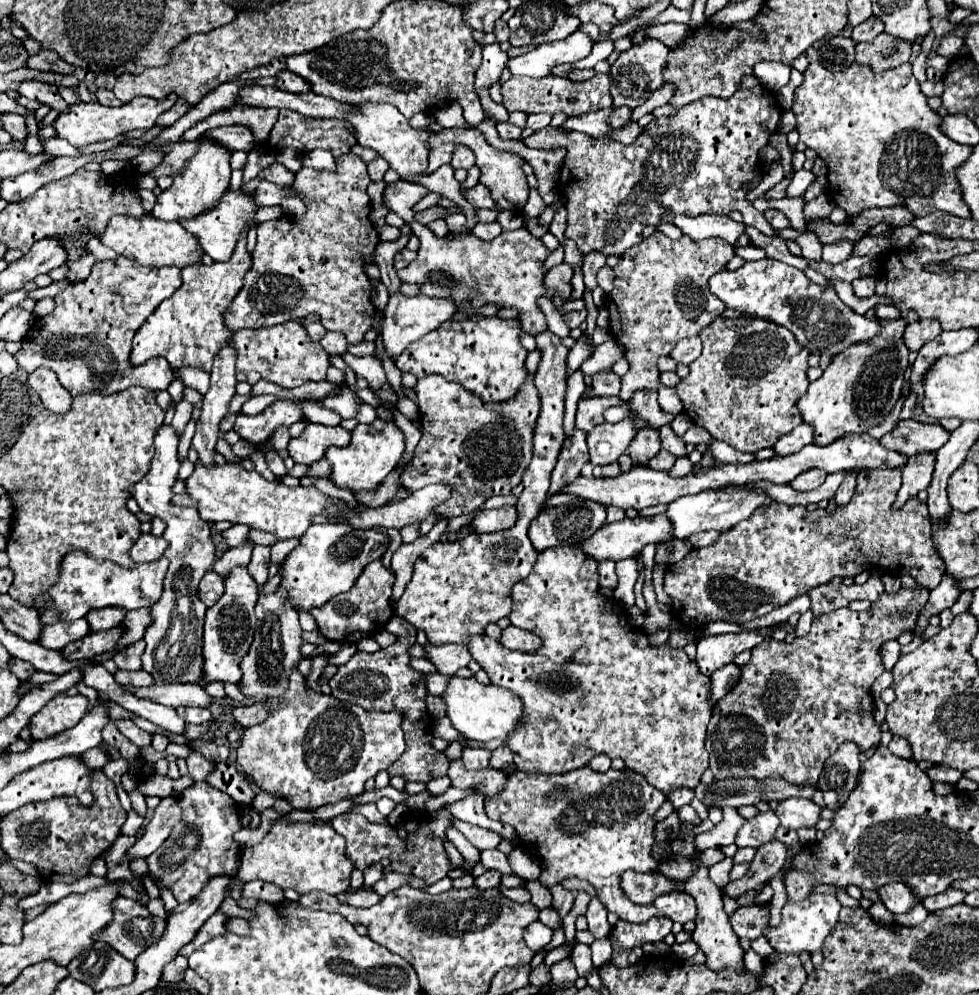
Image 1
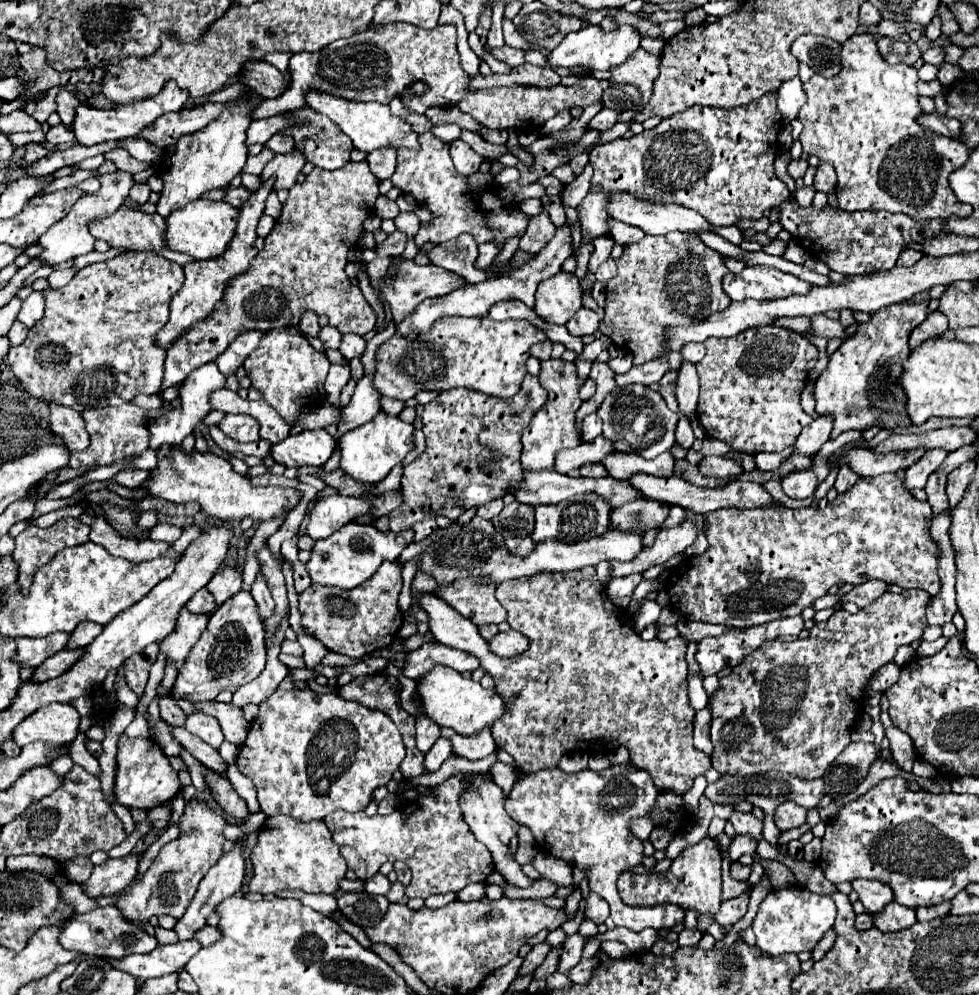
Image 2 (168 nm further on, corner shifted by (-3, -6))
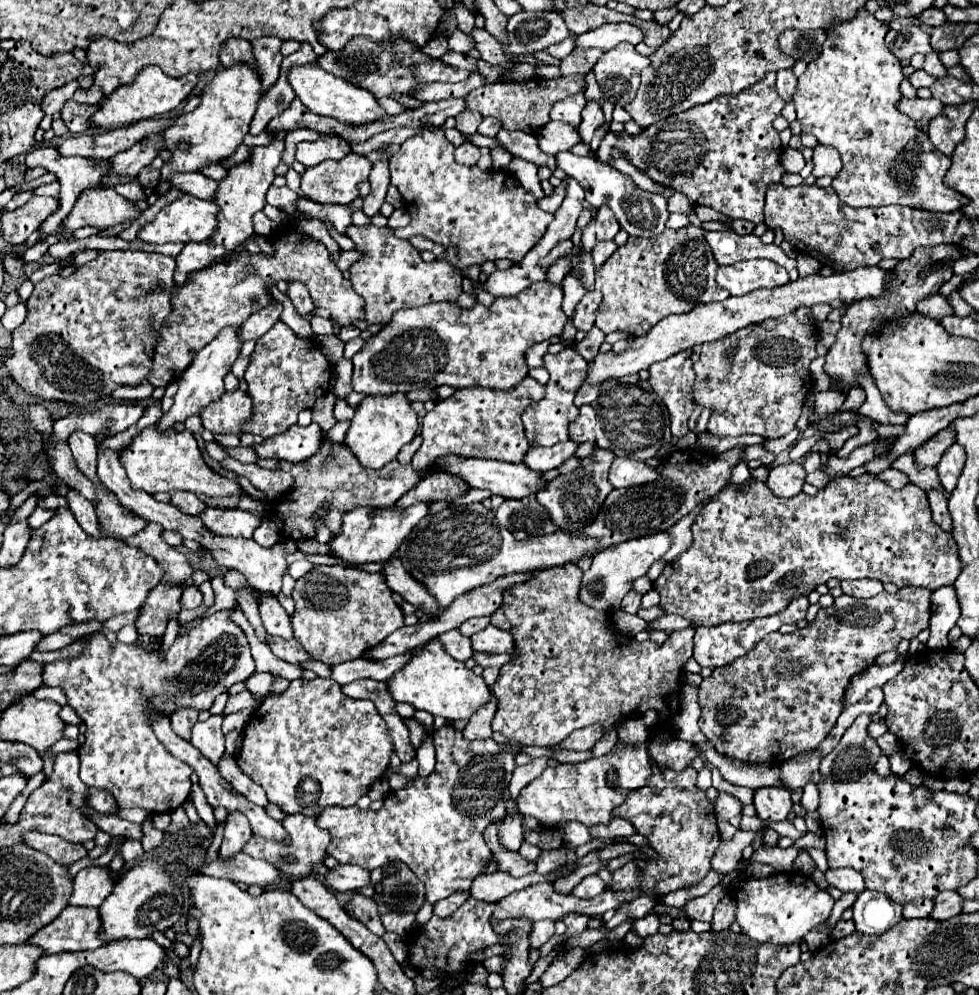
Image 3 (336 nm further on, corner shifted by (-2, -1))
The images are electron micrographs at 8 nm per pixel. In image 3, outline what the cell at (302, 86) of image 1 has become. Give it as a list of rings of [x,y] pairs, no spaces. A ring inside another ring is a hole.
[[[229,39],[221,47],[221,65],[223,67],[233,67],[237,63],[245,63],[257,71],[257,61],[253,59],[253,47],[245,39]]]

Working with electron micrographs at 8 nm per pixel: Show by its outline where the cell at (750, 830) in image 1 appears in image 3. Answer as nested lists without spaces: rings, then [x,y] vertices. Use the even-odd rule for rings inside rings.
[[[719,793],[719,799],[715,801],[717,819],[731,819],[731,817],[741,815],[741,811],[743,811],[743,805],[739,799],[735,799],[733,795],[727,795],[727,793]]]

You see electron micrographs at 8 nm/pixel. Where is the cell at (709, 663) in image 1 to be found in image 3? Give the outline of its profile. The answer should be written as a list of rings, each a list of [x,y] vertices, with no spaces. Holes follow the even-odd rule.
[[[799,597],[793,603],[789,603],[789,607],[773,617],[763,617],[763,619],[751,619],[751,621],[743,621],[743,623],[719,623],[713,627],[697,627],[695,629],[695,649],[693,649],[693,659],[701,665],[701,667],[723,667],[729,665],[731,661],[735,661],[737,657],[743,657],[745,653],[749,653],[749,649],[753,649],[767,633],[771,631],[779,631],[781,625],[785,623],[797,623],[801,619],[805,619],[807,615],[807,607],[809,601],[807,597]]]

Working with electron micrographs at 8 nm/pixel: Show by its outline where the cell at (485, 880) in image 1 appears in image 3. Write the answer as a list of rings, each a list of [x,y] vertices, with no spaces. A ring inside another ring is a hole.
[[[457,891],[457,895],[449,895],[449,899],[441,899],[433,905],[433,913],[439,917],[449,917],[451,913],[455,913],[467,899],[471,897],[469,891]]]

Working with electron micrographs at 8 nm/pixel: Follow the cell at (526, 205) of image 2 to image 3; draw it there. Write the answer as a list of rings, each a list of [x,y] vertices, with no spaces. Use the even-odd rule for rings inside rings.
[[[563,181],[563,183],[553,191],[551,197],[537,199],[537,205],[539,205],[543,211],[547,211],[547,213],[555,213],[555,211],[559,209],[559,205],[563,203],[563,197],[565,197],[565,183],[567,183],[567,181]]]

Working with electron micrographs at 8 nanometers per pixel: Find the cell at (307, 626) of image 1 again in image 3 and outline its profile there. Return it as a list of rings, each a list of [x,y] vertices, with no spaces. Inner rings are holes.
[[[299,559],[299,561],[295,561],[295,563],[289,565],[289,575],[291,575],[293,579],[299,579],[299,577],[305,575],[307,569],[313,569],[313,563],[311,563],[309,559]]]

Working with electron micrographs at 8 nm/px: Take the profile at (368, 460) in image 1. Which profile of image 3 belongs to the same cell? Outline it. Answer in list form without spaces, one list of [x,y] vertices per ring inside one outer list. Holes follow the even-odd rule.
[[[379,395],[365,397],[361,405],[355,409],[355,417],[351,419],[351,427],[345,435],[345,445],[357,455],[361,467],[369,467],[369,471],[377,471],[391,463],[403,445],[411,443],[417,435],[417,415],[411,409],[411,403],[405,395]]]

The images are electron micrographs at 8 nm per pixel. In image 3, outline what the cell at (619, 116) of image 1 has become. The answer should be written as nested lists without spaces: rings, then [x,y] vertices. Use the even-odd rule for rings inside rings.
[[[589,101],[589,103],[583,107],[583,115],[581,115],[581,117],[583,117],[583,119],[581,119],[581,125],[579,125],[579,135],[581,135],[583,143],[591,143],[593,131],[605,121],[599,103]]]

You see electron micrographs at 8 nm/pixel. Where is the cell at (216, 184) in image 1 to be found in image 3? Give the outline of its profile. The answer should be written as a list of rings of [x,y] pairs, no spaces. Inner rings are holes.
[[[247,65],[219,69],[213,81],[203,89],[199,107],[187,115],[181,115],[169,127],[169,131],[163,133],[165,143],[171,151],[171,159],[165,161],[165,165],[161,167],[161,183],[155,191],[159,195],[165,195],[171,189],[169,179],[175,173],[195,173],[231,157],[243,143],[243,137],[249,133],[249,123],[255,115],[259,97],[261,81],[257,79],[257,73],[251,71]],[[179,143],[187,143],[187,149],[179,149]]]

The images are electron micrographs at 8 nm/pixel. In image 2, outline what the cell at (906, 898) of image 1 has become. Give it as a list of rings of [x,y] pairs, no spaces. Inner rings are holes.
[[[858,878],[852,882],[852,888],[858,892],[858,898],[868,912],[882,912],[882,908],[894,900],[890,886],[882,884],[880,880]]]

